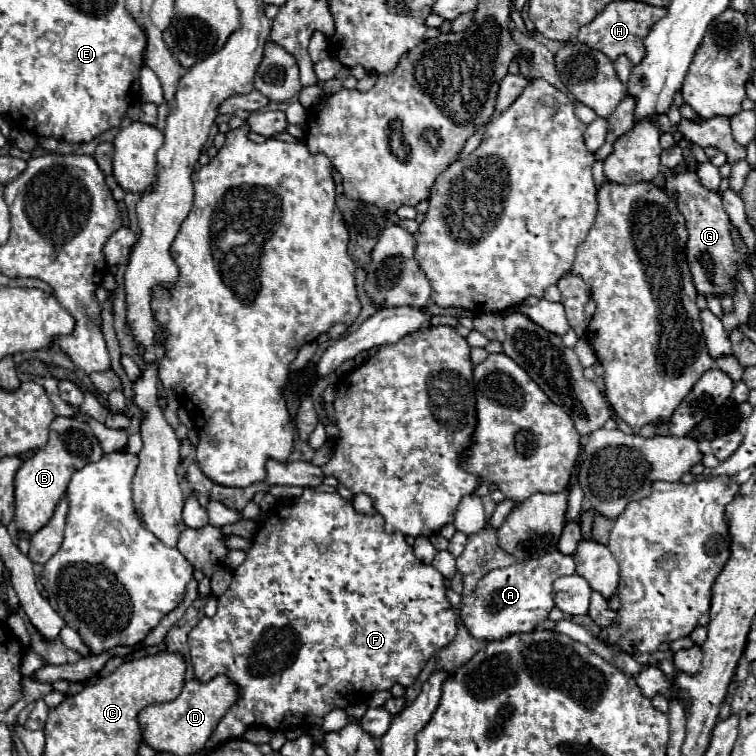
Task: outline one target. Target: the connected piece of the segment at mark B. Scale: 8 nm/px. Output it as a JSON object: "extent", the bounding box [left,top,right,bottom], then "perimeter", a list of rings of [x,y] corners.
{"extent":[15,416,103,534],"perimeter":[[[57,416],[51,424],[47,446],[27,458],[15,474],[15,526],[27,534],[35,534],[37,530],[41,530],[53,516],[53,510],[67,490],[73,472],[91,462],[97,462],[101,456],[103,450],[87,422]]]}

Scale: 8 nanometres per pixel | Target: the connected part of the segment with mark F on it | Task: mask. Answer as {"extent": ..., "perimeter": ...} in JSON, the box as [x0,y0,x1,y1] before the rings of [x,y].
{"extent":[189,488,457,752],"perimeter":[[[305,488],[303,496],[287,506],[275,506],[267,514],[269,518],[261,524],[259,532],[255,534],[253,546],[247,552],[245,562],[233,570],[233,580],[227,588],[227,592],[217,602],[217,614],[213,618],[201,618],[201,622],[189,632],[189,648],[191,648],[191,662],[195,668],[195,676],[201,682],[207,682],[219,674],[225,674],[233,678],[243,688],[243,698],[237,700],[229,712],[223,716],[219,726],[215,728],[213,736],[207,742],[207,750],[211,752],[213,746],[229,740],[229,738],[241,738],[241,734],[253,726],[265,726],[271,730],[287,728],[297,722],[305,724],[321,724],[325,714],[329,714],[333,708],[347,708],[355,698],[363,694],[373,694],[377,690],[389,690],[393,684],[401,684],[403,688],[411,686],[419,672],[423,670],[425,662],[443,646],[447,646],[455,634],[457,634],[457,616],[449,606],[449,600],[445,596],[445,578],[441,572],[437,572],[433,566],[423,564],[415,558],[413,548],[405,542],[403,534],[387,534],[383,530],[383,518],[381,514],[359,514],[353,510],[351,502],[343,500],[339,494],[327,494],[317,492],[311,488]]]}

